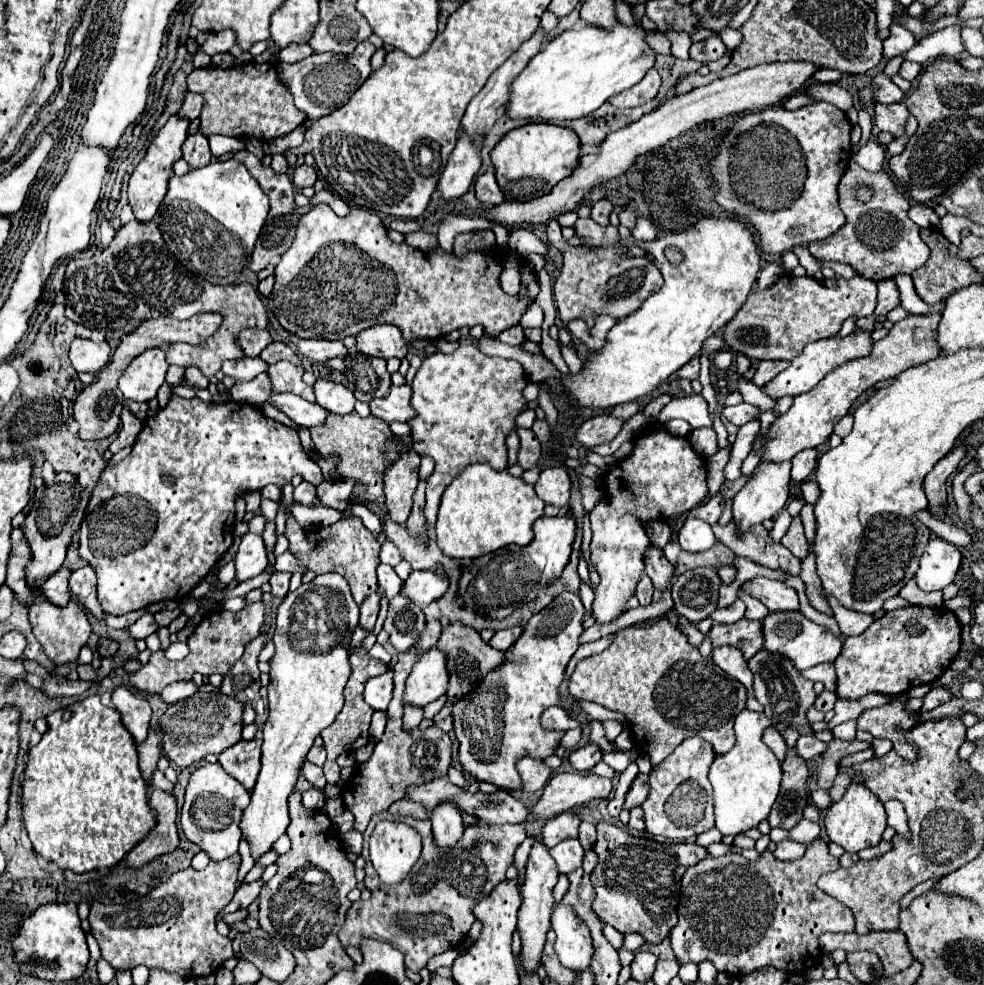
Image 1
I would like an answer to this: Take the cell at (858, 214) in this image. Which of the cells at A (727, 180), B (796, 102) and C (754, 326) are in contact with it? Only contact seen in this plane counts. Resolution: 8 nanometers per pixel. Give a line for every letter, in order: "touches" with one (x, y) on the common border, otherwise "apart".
A: touches (837, 188)
B: apart
C: touches (867, 278)

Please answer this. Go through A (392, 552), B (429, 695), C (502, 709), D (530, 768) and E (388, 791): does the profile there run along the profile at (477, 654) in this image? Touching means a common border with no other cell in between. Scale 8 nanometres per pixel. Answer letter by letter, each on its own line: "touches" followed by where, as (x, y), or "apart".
A: apart
B: touches (445, 666)
C: touches (482, 680)
D: apart
E: touches (439, 635)

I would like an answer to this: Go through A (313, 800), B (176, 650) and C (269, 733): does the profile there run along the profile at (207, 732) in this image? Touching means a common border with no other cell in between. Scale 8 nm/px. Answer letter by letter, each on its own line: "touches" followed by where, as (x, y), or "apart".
A: apart
B: apart
C: apart

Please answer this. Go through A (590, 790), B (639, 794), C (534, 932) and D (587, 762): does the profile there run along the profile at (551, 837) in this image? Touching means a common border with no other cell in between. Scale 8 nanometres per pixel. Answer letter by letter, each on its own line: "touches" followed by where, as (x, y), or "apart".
A: touches (558, 814)
B: apart
C: touches (542, 844)
D: apart

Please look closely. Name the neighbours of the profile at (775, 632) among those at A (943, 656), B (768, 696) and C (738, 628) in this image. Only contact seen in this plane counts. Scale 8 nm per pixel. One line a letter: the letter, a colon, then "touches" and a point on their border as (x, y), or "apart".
A: touches (840, 650)
B: touches (784, 655)
C: touches (762, 633)

